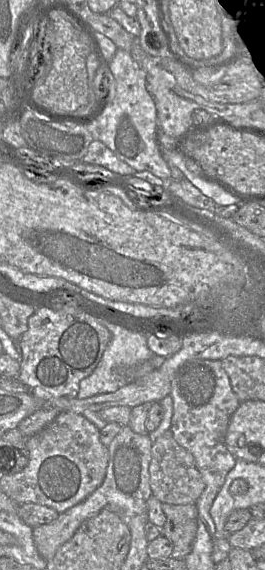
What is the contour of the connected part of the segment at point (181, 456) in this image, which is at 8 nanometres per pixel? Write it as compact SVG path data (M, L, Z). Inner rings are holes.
M170 429L152 444L149 474L152 495L162 503L174 505L195 504L205 488L194 456L177 443Z

